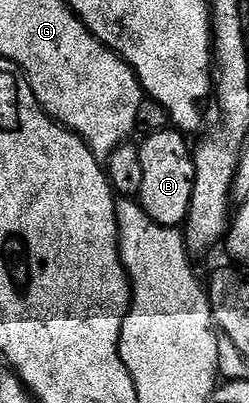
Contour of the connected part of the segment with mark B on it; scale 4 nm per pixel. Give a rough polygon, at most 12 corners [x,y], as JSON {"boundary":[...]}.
{"boundary":[[176,129],[139,143],[139,202],[164,227],[191,209],[194,152]]}

